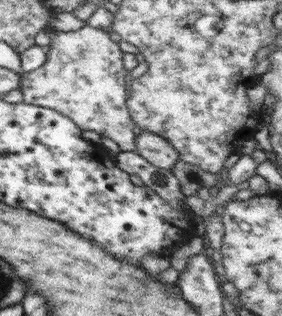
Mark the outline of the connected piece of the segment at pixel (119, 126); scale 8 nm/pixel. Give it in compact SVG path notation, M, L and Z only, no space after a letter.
M87 24L75 31L52 33L48 49L46 62L40 68L21 74L19 88L23 93L23 101L59 111L82 131L96 131L117 143L122 152L134 152L138 131L127 106L126 94L126 74L130 71L124 68L123 52L119 50L118 39L107 30L96 29Z

